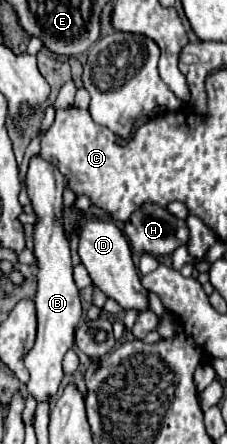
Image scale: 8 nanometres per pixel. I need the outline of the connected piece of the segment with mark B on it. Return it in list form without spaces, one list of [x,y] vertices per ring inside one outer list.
[[[33,157],[27,171],[27,191],[33,203],[39,221],[35,223],[35,257],[39,265],[37,275],[37,341],[33,349],[25,355],[25,367],[29,371],[27,393],[37,403],[51,403],[57,395],[57,389],[63,379],[63,355],[74,345],[74,332],[81,320],[81,301],[79,289],[73,281],[73,265],[71,265],[71,251],[69,241],[65,237],[65,229],[61,225],[61,209],[63,209],[63,175],[49,165],[47,161]]]

